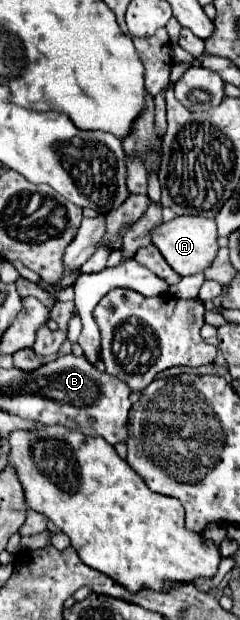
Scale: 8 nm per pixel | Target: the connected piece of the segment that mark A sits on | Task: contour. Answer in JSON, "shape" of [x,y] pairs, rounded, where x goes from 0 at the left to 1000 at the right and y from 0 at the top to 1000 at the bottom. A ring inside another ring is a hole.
{"shape":[[[742,348],[717,358],[683,358],[633,371],[633,394],[667,403],[700,429],[742,445],[808,445],[850,439],[908,406],[908,377],[900,358],[858,355],[850,348]]]}

